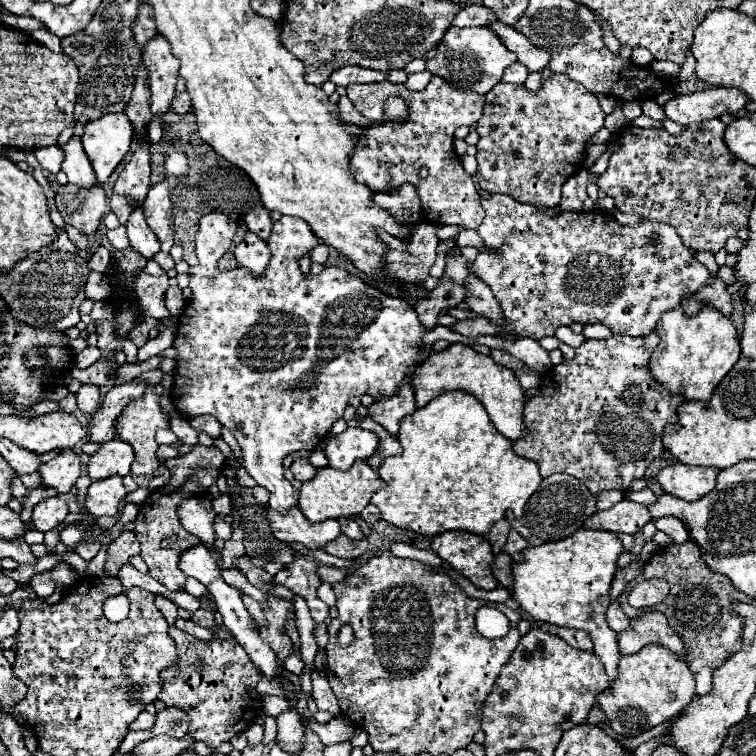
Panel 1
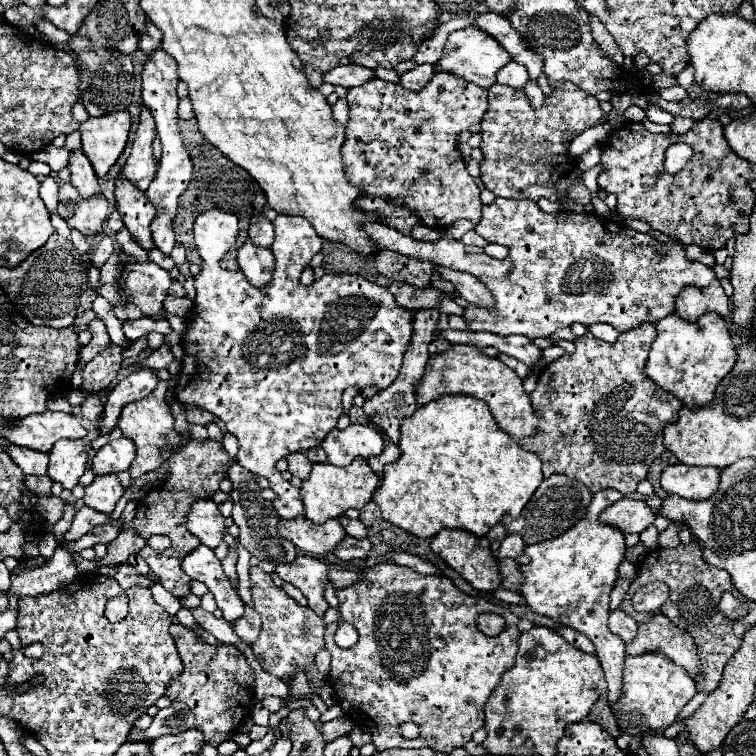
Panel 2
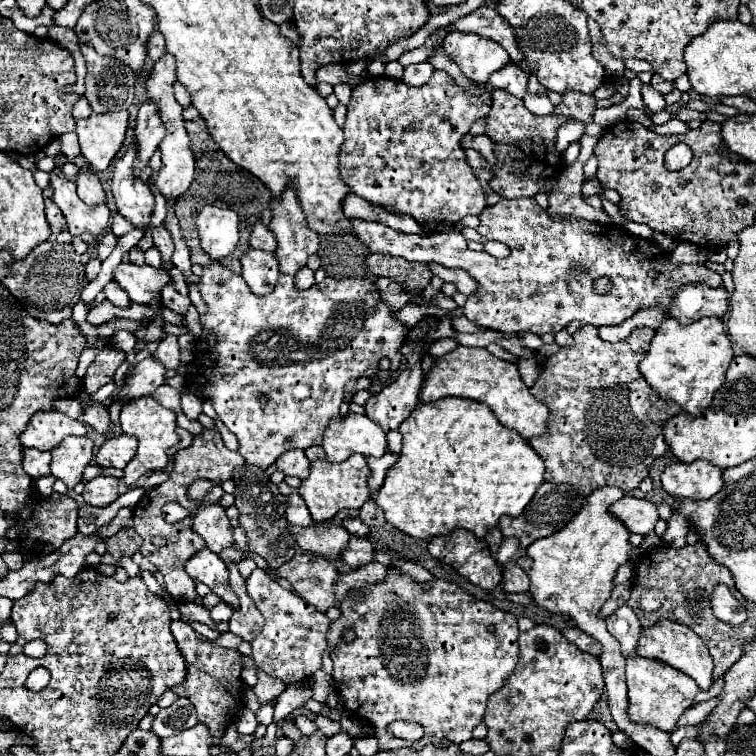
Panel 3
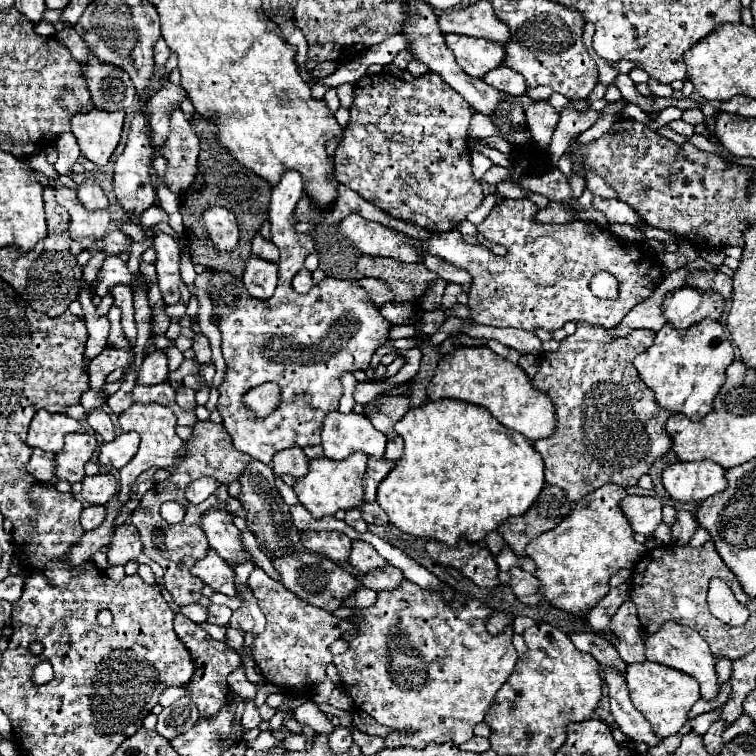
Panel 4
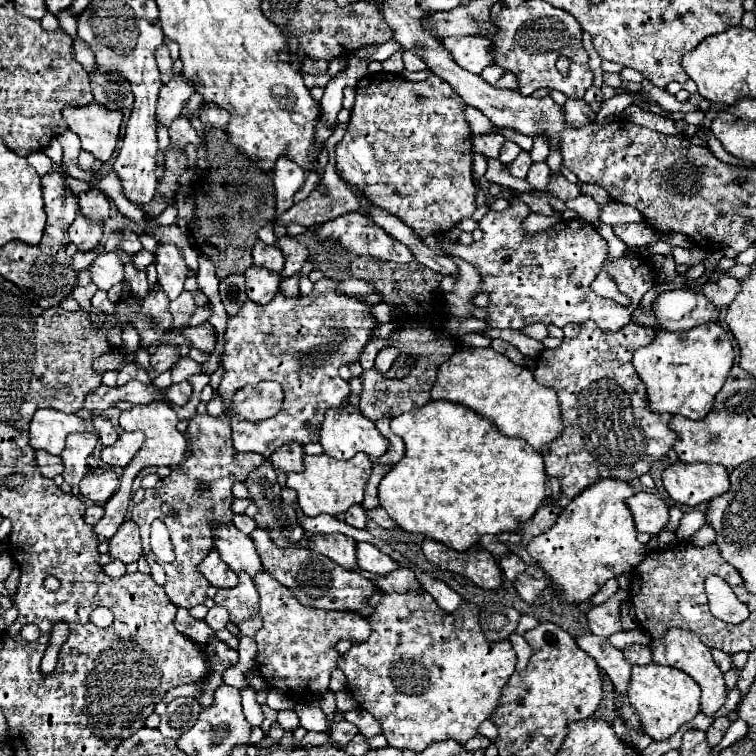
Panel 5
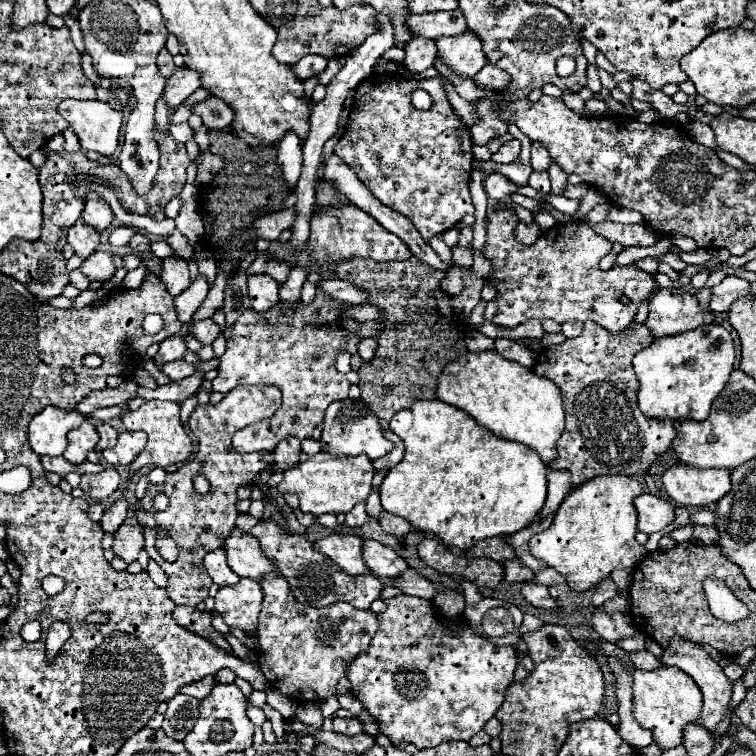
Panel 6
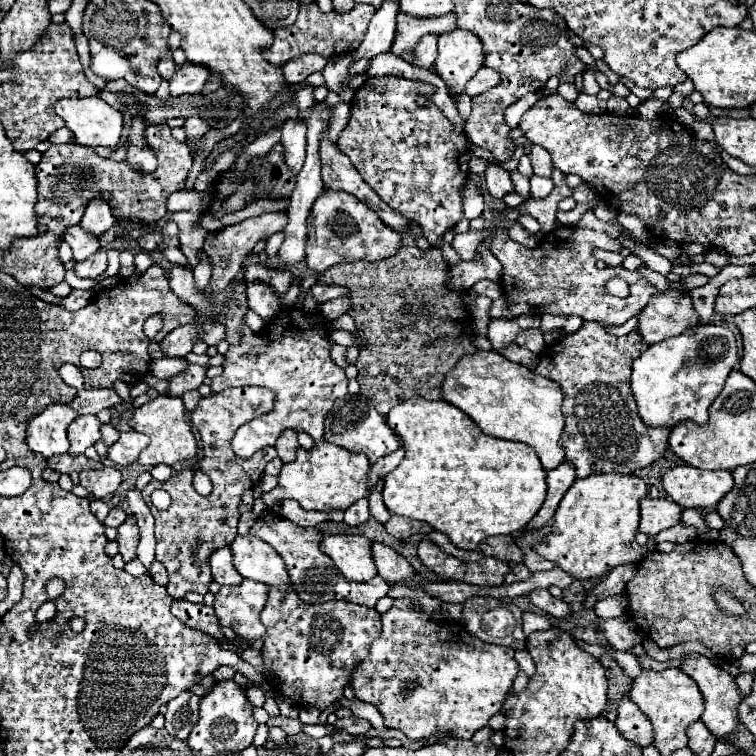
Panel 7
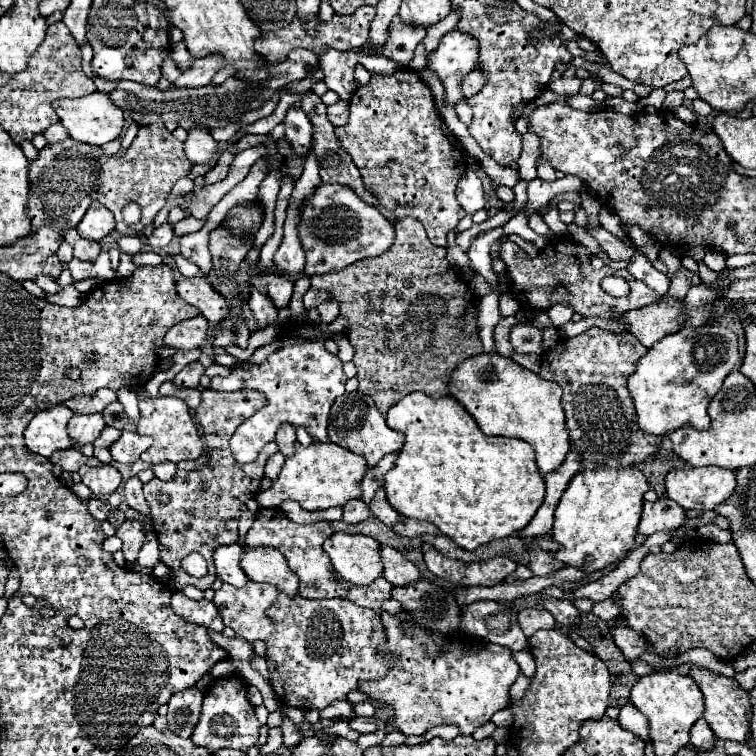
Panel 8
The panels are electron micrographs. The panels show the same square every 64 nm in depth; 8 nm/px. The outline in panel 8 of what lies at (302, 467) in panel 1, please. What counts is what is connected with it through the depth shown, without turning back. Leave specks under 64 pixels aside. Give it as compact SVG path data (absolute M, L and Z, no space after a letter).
M282 424L282 428L278 430L276 434L276 444L278 444L278 450L290 458L294 454L294 442L296 442L296 430L292 424Z

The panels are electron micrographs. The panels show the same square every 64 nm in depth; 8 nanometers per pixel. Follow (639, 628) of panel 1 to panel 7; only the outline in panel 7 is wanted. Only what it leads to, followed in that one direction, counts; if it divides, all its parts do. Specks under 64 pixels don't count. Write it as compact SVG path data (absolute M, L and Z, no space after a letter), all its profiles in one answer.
M686 654L684 656L684 662L682 662L682 672L686 672L700 688L702 696L704 696L704 712L702 712L702 722L704 726L716 736L716 738L724 738L728 734L732 734L738 726L740 726L740 720L738 720L738 704L742 702L742 694L734 682L734 678L724 672L720 666L716 666L710 658L706 658L704 654Z

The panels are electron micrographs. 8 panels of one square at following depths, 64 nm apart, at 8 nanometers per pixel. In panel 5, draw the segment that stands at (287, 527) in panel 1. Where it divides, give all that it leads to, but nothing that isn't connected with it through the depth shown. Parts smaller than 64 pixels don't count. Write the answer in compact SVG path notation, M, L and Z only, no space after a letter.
M314 534L308 540L308 548L328 556L332 562L344 568L356 566L356 544L344 534Z

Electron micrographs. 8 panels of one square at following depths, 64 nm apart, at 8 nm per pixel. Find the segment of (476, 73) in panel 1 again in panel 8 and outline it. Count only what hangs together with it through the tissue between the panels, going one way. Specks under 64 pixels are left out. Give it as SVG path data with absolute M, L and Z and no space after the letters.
M448 32L442 36L438 50L428 56L428 68L436 72L446 88L446 102L456 104L462 98L460 86L464 76L478 68L480 44L464 32Z

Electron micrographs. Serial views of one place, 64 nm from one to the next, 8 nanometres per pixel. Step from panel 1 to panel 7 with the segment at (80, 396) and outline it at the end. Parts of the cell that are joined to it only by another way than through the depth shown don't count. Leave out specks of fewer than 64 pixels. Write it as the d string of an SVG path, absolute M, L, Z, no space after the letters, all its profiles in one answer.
M104 424L104 426L100 428L100 432L102 432L102 438L94 444L94 448L96 448L96 452L98 452L102 458L106 458L106 450L118 440L120 432L118 432L114 426L110 426L110 424Z

